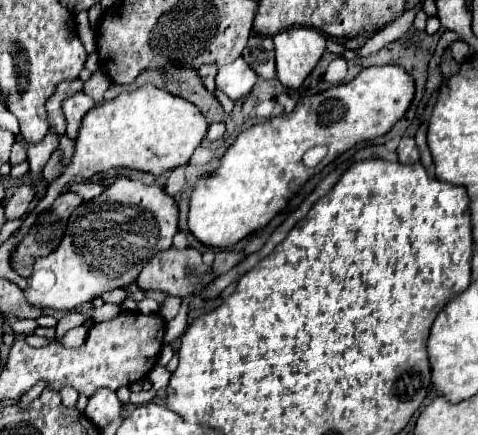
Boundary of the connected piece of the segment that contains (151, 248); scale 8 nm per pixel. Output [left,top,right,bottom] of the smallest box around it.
[25,178,179,310]

